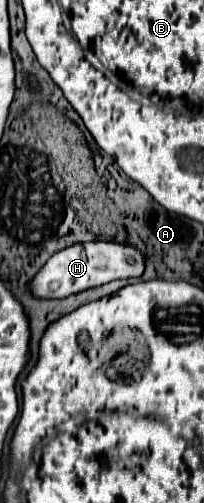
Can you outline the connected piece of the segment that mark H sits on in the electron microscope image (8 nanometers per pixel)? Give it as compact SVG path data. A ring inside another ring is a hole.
M96 240L96 242L76 244L74 248L66 248L54 254L46 262L44 270L40 270L32 280L32 294L36 298L64 298L94 286L102 286L116 278L138 278L142 276L142 272L144 272L144 260L136 248L116 242Z

